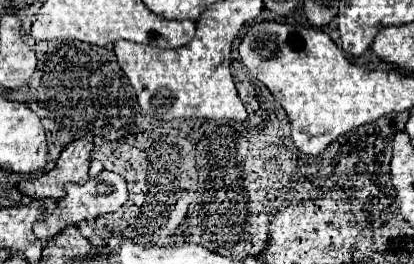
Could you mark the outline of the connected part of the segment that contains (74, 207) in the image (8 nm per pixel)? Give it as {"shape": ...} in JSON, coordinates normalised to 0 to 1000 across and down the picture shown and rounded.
{"shape":[[[246,648],[237,670],[217,670],[217,678],[213,678],[208,693],[198,693],[198,701],[188,701],[188,693],[164,693],[164,701],[159,701],[159,739],[140,761],[130,807],[126,807],[116,830],[87,845],[87,852],[82,852],[82,883],[87,883],[87,898],[92,898],[101,920],[111,920],[121,898],[130,898],[135,883],[145,883],[145,875],[150,875],[155,860],[164,860],[164,852],[188,852],[193,837],[222,837],[222,830],[232,830],[237,814],[285,799],[285,792],[304,769],[304,754],[309,754],[304,686],[300,686],[290,663],[271,655],[271,648]]]}

